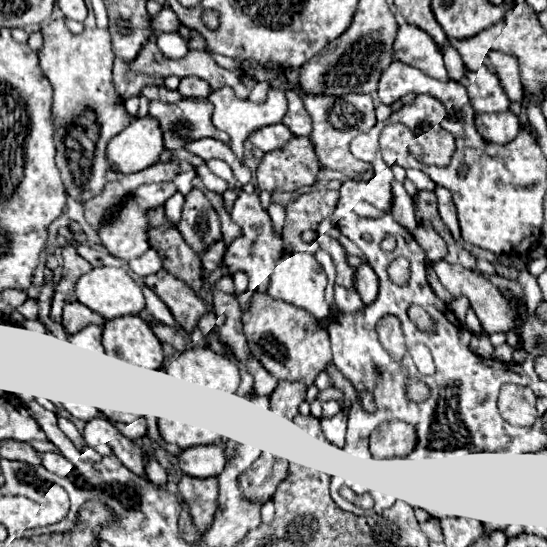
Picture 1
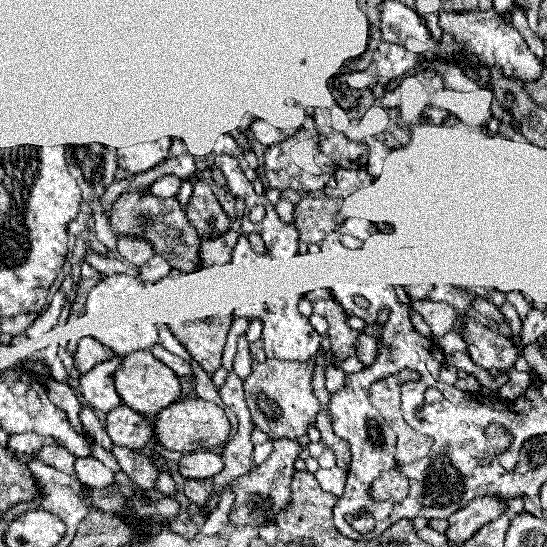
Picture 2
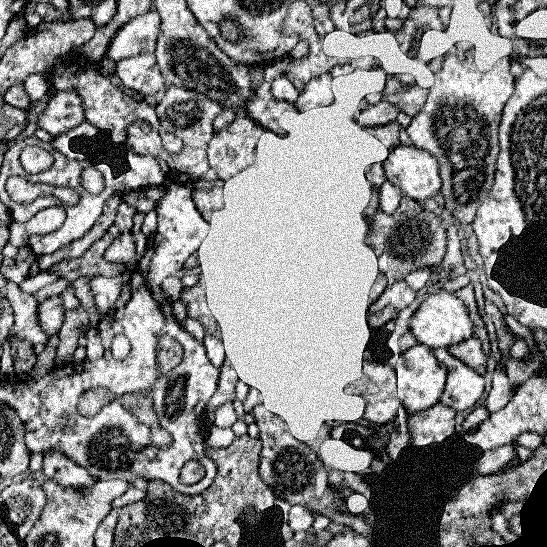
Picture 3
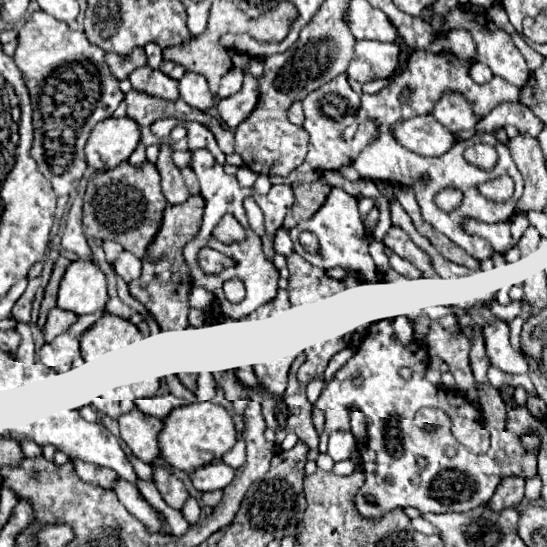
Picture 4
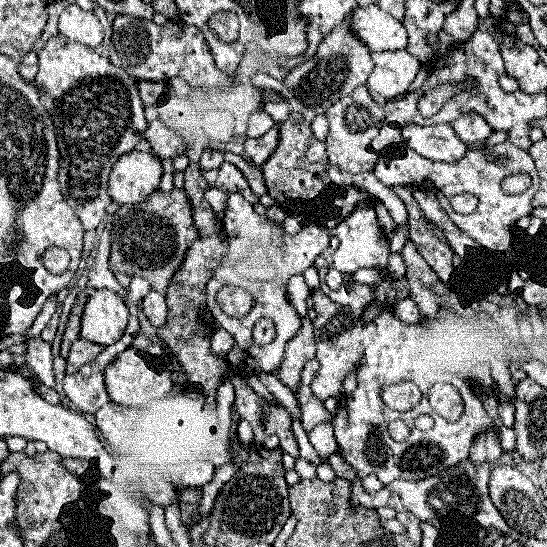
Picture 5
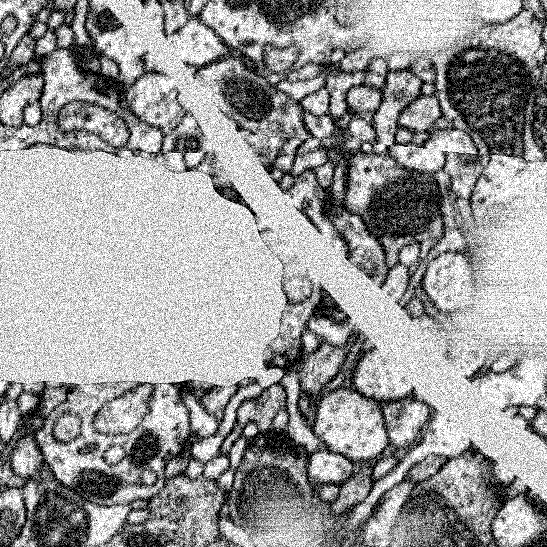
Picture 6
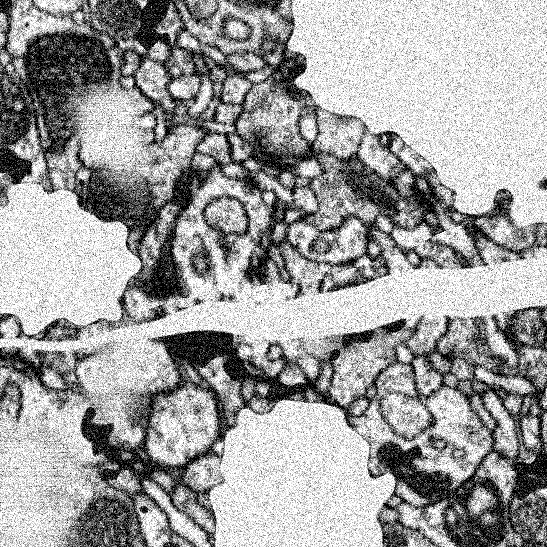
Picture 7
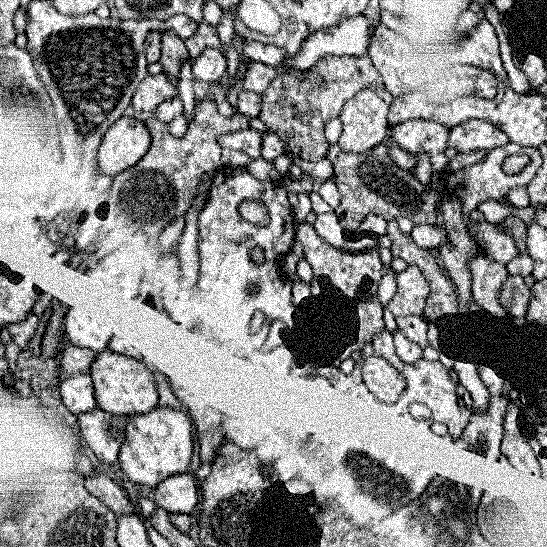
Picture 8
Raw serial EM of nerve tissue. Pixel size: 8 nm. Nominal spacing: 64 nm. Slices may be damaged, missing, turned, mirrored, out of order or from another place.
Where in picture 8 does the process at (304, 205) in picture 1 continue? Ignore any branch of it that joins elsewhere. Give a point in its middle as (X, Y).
(370, 183)

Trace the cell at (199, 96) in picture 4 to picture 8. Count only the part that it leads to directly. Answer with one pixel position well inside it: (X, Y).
(211, 66)

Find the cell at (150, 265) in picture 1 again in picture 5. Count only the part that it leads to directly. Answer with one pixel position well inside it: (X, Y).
(155, 306)

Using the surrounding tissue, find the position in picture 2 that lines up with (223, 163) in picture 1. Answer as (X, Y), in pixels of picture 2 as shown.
(232, 160)

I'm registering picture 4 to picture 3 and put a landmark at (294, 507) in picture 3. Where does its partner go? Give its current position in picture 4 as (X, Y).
(271, 540)

